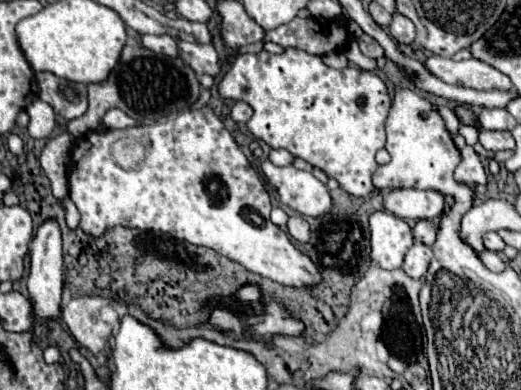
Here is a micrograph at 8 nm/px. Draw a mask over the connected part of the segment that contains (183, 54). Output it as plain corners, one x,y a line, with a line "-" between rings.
176,38
180,58
196,72
196,74
210,74
216,76
220,72
218,54
212,44
200,44
200,42
186,42

